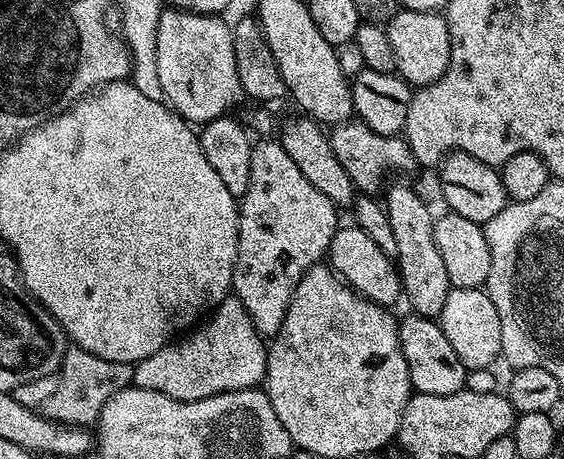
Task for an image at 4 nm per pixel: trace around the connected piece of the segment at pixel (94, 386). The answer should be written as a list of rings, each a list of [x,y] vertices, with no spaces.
[[[70,345],[61,361],[57,379],[59,388],[55,388],[47,404],[41,406],[40,413],[52,422],[62,422],[64,426],[89,428],[101,417],[103,404],[107,404],[115,392],[133,385],[133,366],[119,360],[103,360],[103,356],[95,356],[83,348]]]

